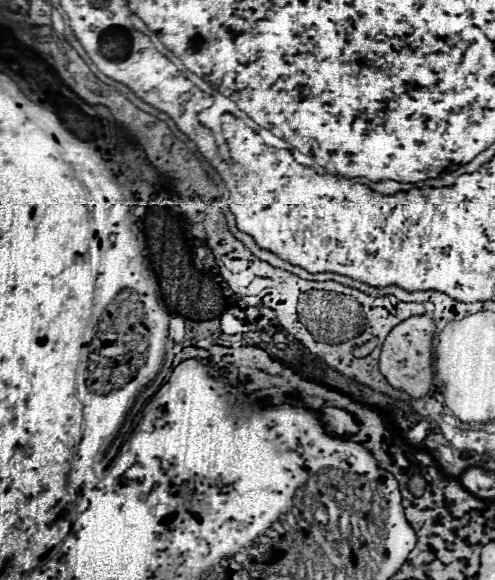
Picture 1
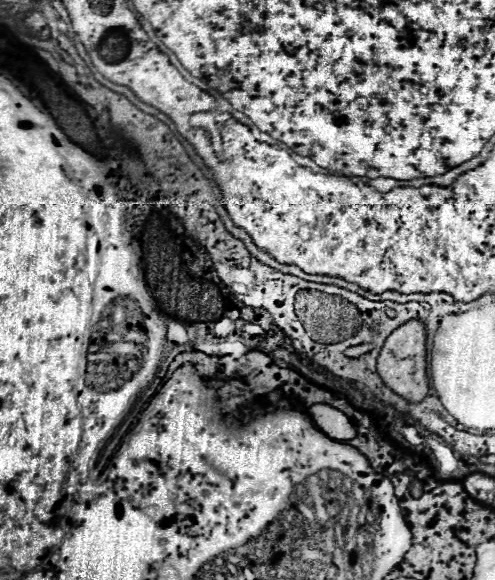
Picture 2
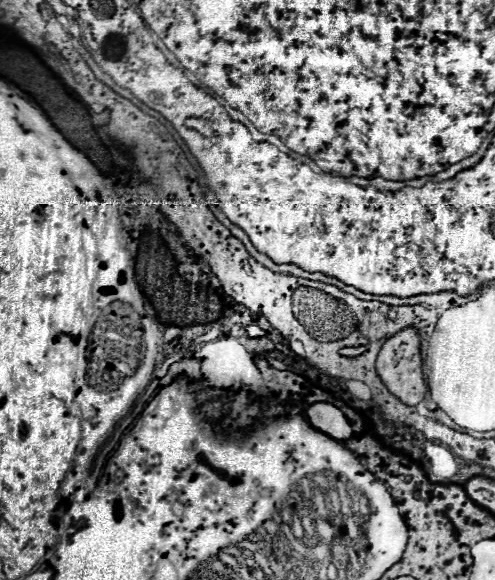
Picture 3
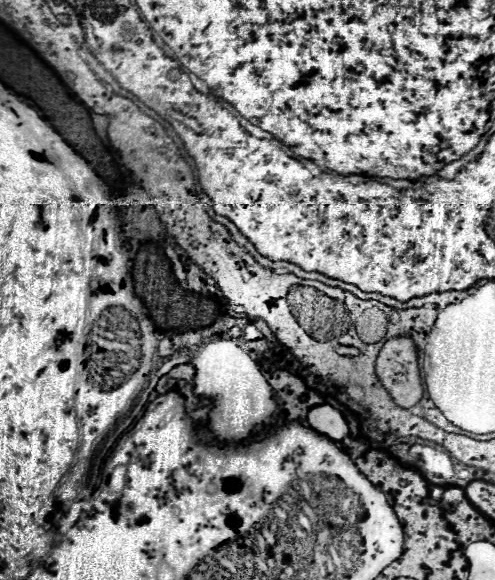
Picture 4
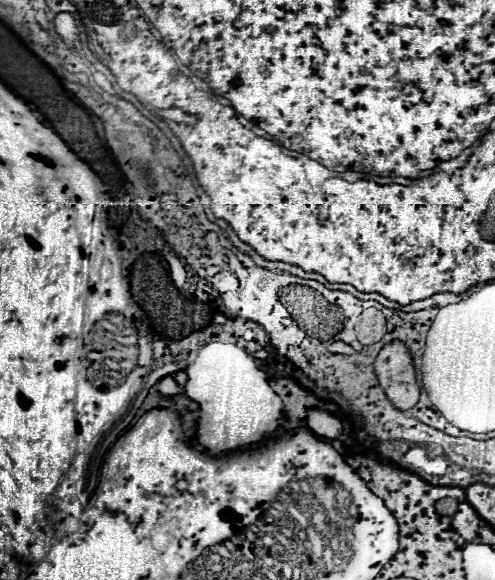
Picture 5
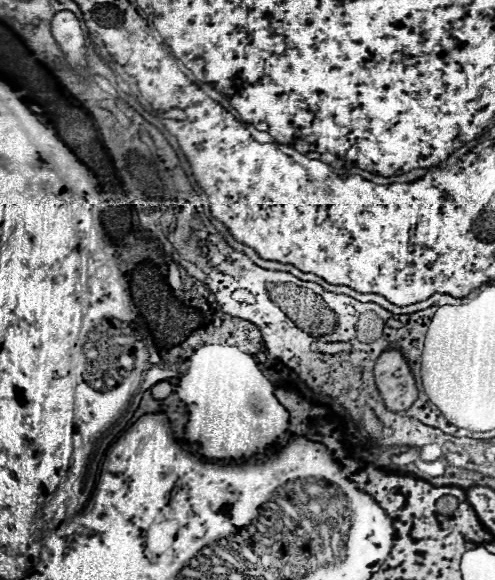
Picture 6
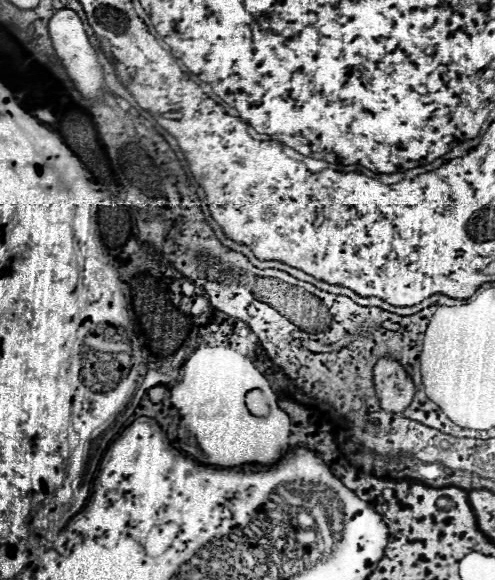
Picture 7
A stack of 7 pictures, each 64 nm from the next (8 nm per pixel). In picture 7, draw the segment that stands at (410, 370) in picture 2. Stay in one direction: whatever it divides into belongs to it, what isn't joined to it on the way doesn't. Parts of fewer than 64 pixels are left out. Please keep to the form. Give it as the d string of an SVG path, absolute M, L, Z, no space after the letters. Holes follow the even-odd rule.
M380 358L374 366L376 396L384 412L402 412L412 404L416 388L402 364L394 358Z

